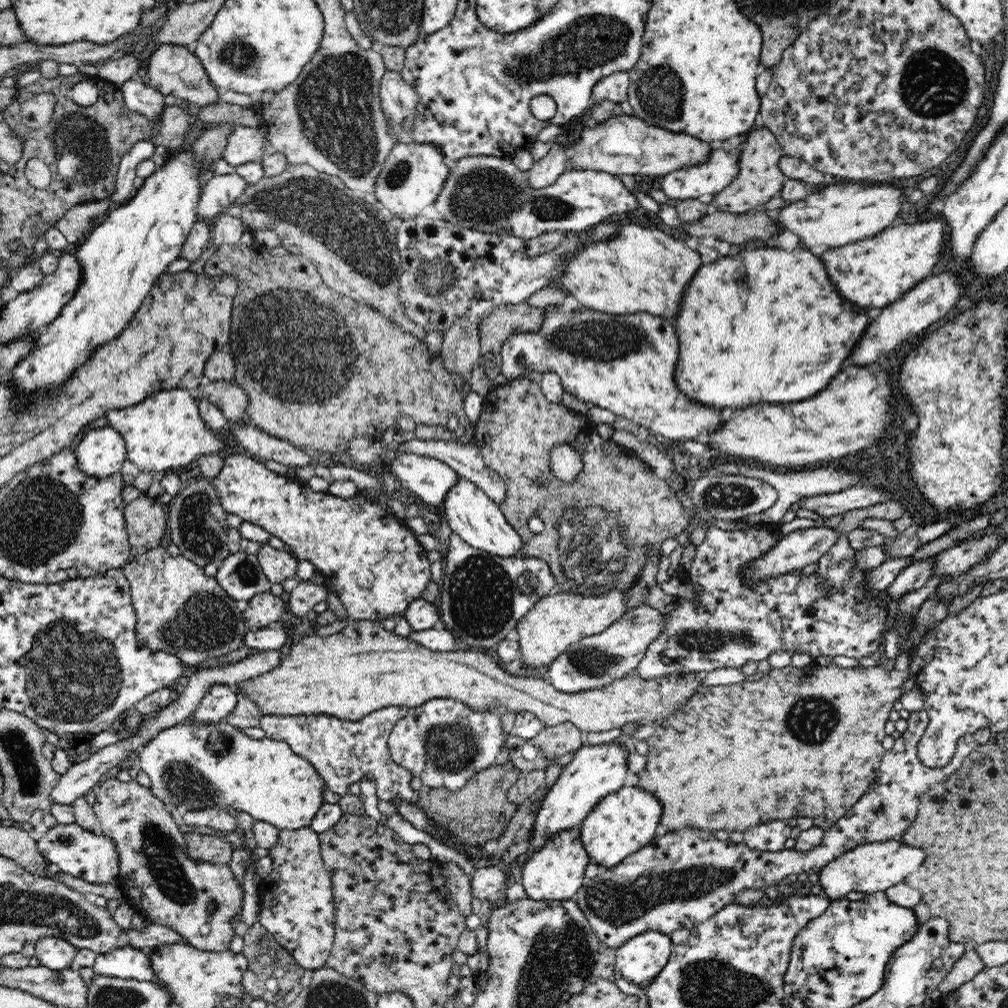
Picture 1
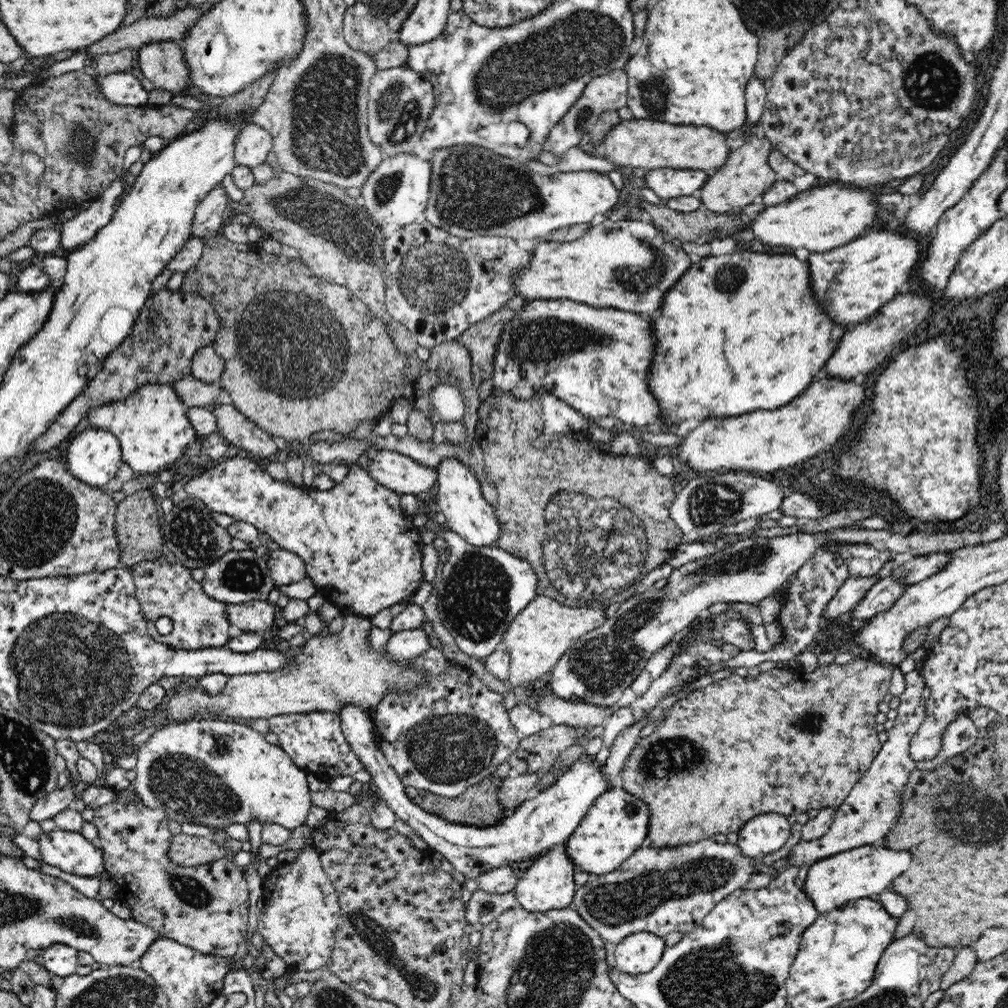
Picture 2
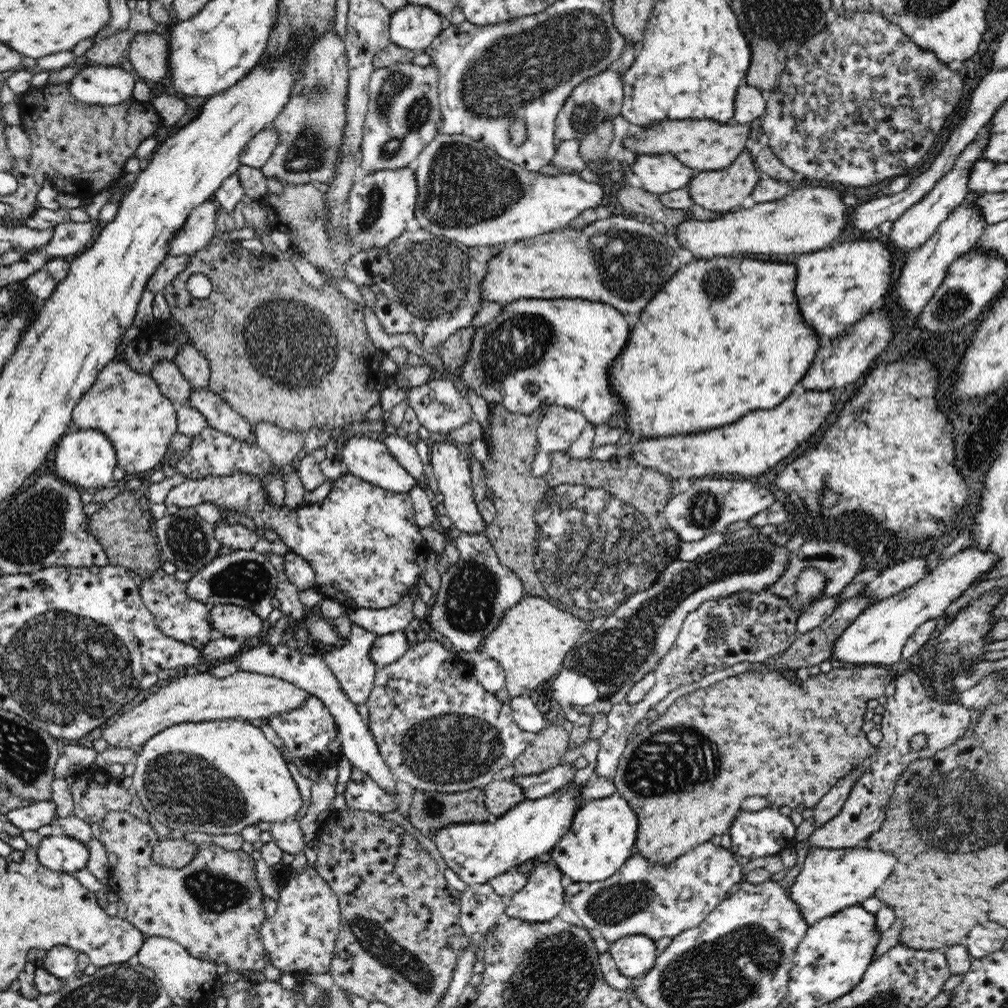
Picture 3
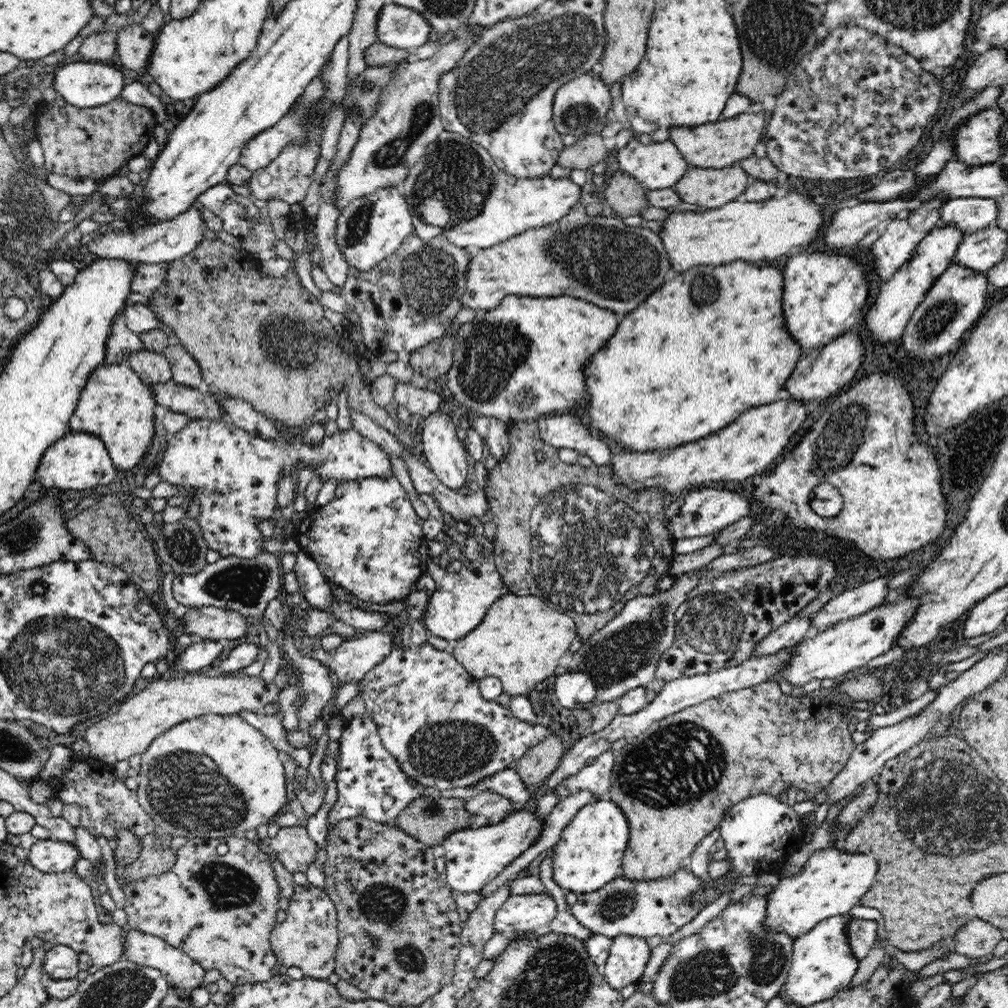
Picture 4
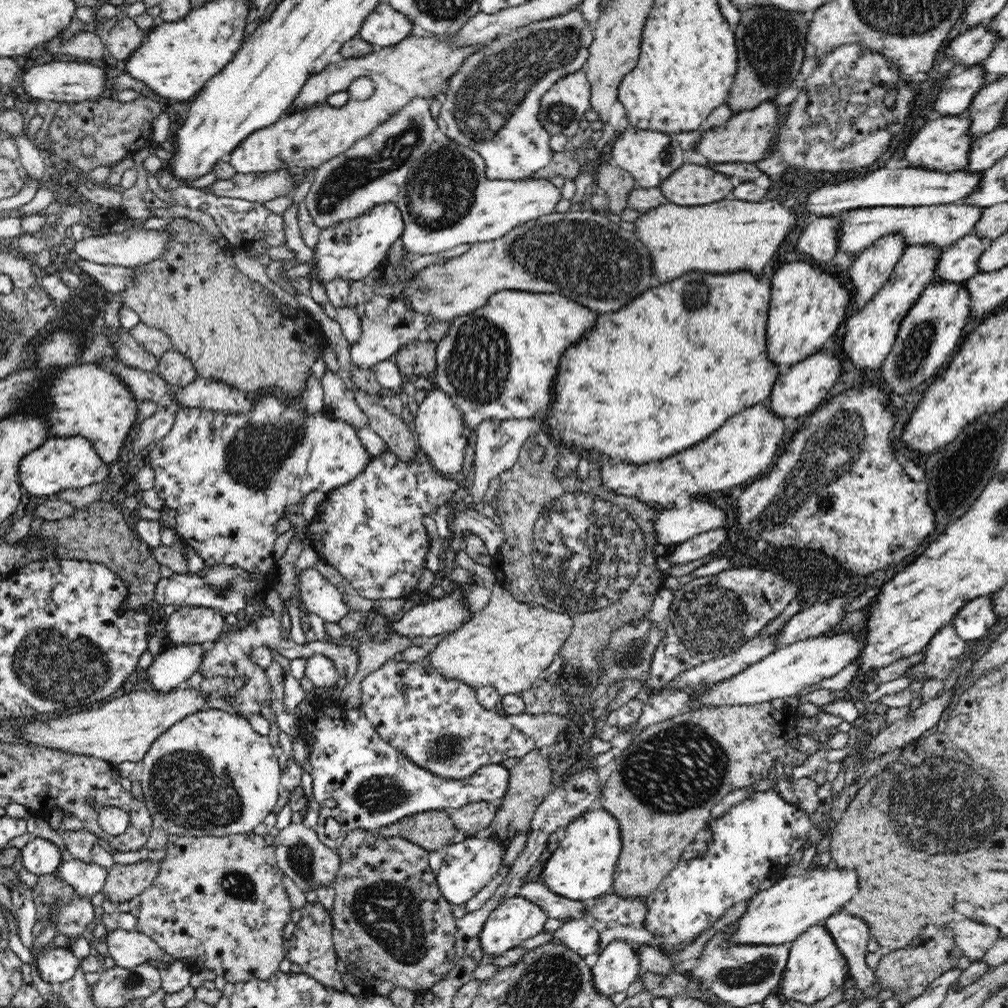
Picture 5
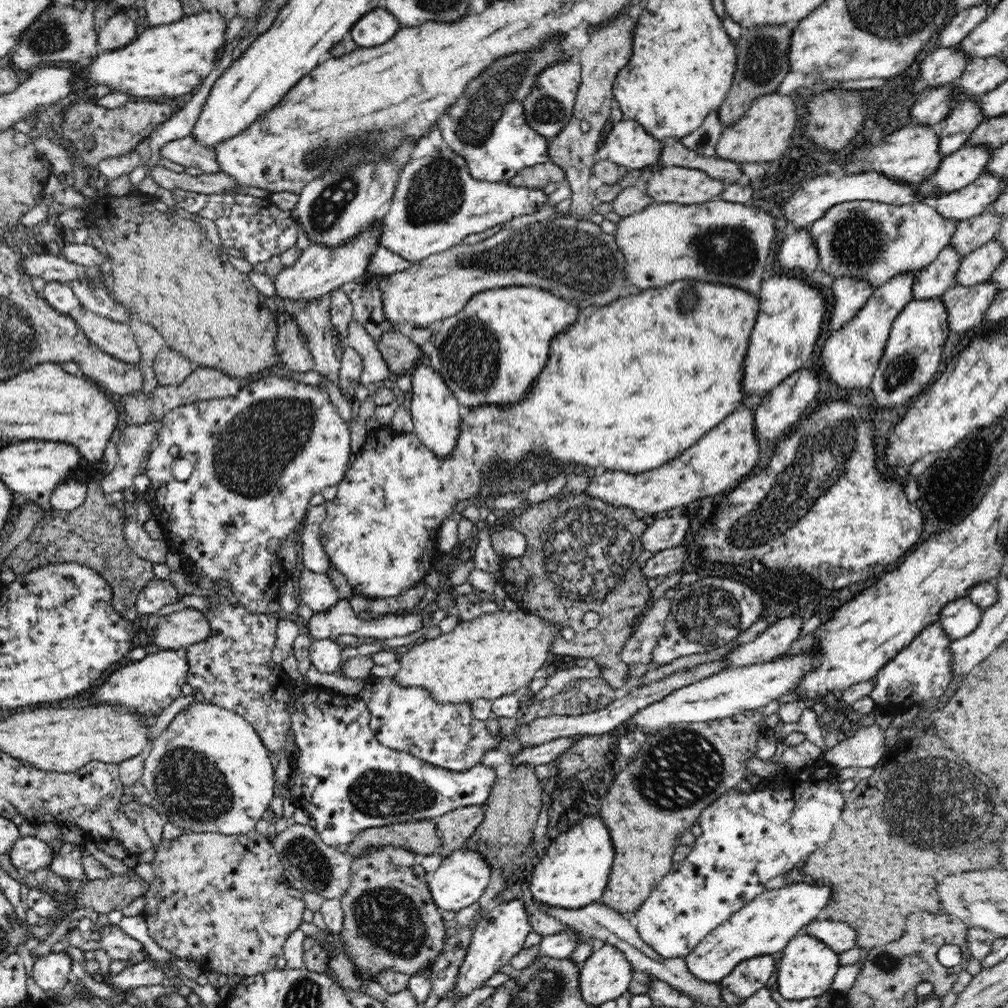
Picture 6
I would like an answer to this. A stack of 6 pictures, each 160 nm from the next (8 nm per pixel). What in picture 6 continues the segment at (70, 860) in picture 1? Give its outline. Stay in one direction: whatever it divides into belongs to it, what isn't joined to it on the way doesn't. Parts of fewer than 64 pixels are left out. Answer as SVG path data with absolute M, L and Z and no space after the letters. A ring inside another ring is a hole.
M35 836L16 838L8 852L11 863L21 871L36 872L49 867L55 856L49 844Z

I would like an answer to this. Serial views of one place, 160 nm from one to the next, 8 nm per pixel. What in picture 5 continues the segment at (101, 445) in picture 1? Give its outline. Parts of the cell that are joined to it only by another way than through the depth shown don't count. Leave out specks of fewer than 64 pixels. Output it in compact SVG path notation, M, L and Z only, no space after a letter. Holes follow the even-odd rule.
M51 436L32 452L22 456L18 462L18 481L32 496L39 498L56 494L64 488L82 488L94 482L106 480L108 470L102 459L96 455L92 443L81 436Z

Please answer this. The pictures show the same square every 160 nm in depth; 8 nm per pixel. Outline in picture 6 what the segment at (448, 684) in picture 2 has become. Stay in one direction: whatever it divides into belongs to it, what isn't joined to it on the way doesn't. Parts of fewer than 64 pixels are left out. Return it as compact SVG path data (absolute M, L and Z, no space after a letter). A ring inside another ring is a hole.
M713 661L708 663L699 664L689 671L675 672L671 675L653 683L647 683L642 686L636 686L629 691L623 698L615 699L613 702L607 704L604 709L596 710L593 713L584 713L582 716L548 716L548 718L538 718L534 720L530 726L524 724L520 726L518 730L518 736L520 736L520 742L525 747L535 747L544 742L554 740L556 738L574 737L577 735L602 735L605 732L614 731L620 724L624 724L628 721L633 714L648 707L648 704L656 702L656 700L662 700L664 696L668 696L672 690L676 688L682 688L686 684L692 684L692 682L698 682L712 674L716 674L722 671L722 661ZM369 676L366 679L365 687L359 694L360 698L367 704L371 714L369 723L373 736L384 747L406 752L420 761L445 768L453 772L465 772L480 763L486 752L493 750L500 742L501 736L491 736L485 728L485 722L473 718L470 703L440 704L436 703L430 693L422 687L402 687L392 677L384 680Z

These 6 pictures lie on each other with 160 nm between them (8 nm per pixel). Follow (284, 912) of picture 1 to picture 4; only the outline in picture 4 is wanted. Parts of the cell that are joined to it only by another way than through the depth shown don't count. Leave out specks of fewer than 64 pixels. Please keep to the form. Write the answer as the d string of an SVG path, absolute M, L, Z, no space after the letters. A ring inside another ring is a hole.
M295 885L294 894L289 899L287 917L281 924L277 924L271 932L270 942L276 958L282 966L298 966L304 977L323 980L324 982L335 973L335 958L339 944L338 913L336 905L330 899L329 894L312 885Z

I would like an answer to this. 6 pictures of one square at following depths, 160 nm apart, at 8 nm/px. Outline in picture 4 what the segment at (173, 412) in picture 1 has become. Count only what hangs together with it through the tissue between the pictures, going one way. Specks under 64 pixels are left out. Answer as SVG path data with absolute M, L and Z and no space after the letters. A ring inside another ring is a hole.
M127 360L118 364L104 363L89 373L84 388L80 390L78 404L69 420L69 429L71 432L88 433L98 437L104 443L115 468L128 470L134 468L150 448L150 442L154 438L154 414L157 411L159 411L159 406L154 401L149 385L144 384L131 370Z

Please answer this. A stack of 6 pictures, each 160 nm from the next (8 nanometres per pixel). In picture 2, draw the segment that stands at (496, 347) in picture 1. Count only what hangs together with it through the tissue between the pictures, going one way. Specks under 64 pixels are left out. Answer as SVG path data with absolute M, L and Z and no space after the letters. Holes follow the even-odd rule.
M499 309L480 323L473 324L455 339L470 353L472 386L477 390L481 400L494 392L492 358L496 354L499 334L514 314L512 310Z

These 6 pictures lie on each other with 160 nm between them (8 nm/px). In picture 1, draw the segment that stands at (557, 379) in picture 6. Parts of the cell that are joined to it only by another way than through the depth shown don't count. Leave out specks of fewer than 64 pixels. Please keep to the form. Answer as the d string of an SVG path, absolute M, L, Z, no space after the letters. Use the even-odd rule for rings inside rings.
M763 247L743 251L736 256L720 257L711 264L703 265L699 272L696 272L692 280L689 280L688 288L684 288L683 296L678 318L676 318L676 322L672 322L674 328L676 328L678 342L680 342L680 346L678 346L680 348L678 350L680 358L676 360L677 364L674 368L674 385L692 403L714 409L744 408L744 406L754 406L754 404L760 404L760 402L788 404L788 402L800 402L800 400L806 400L806 398L818 394L820 390L824 390L828 386L832 376L836 376L842 362L848 358L848 354L852 352L852 348L856 346L856 342L864 334L864 328L870 322L868 320L868 310L852 308L852 304L842 300L838 296L838 292L832 290L832 286L826 278L826 272L824 272L824 264L820 262L820 258L816 258L814 254L810 254L806 250L800 250L800 248L786 252L786 250L779 248ZM233 451L227 452L223 455L222 468L219 473L210 479L210 483L216 487L216 495L218 495L218 503L222 505L226 513L236 514L243 521L252 522L264 528L264 530L270 535L282 540L286 543L290 549L292 549L292 554L297 558L298 561L308 561L312 566L316 567L316 572L323 577L323 586L329 592L334 592L338 595L338 599L342 601L342 604L347 610L347 616L349 619L354 620L371 620L380 621L386 616L402 616L404 610L408 608L408 604L411 601L422 598L422 592L426 590L428 582L430 582L430 562L428 561L427 551L424 550L422 545L418 543L418 539L414 533L408 529L404 524L403 520L400 520L395 514L389 512L389 506L387 502L381 501L379 498L384 496L387 489L387 482L382 484L379 489L380 492L376 498L369 495L364 490L358 490L354 496L348 498L334 496L329 492L324 491L312 491L308 484L304 481L300 481L298 478L291 478L287 474L279 475L270 471L264 463L252 456L242 456Z

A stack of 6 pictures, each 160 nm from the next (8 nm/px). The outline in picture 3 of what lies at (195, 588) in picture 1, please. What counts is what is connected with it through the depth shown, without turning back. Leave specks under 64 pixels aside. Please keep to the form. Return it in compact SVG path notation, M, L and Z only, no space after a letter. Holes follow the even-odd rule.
M162 567L154 571L149 579L139 580L139 593L147 609L154 615L160 630L174 640L189 644L197 649L210 640L212 625L208 621L207 606L192 600L184 593L184 582L177 580L174 575L167 574Z

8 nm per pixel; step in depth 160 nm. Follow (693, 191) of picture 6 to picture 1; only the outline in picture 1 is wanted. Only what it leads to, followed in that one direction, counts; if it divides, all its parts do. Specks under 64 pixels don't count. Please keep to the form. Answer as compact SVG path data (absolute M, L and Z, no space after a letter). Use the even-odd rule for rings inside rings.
M755 127L743 139L744 144L738 153L736 178L724 190L716 192L706 199L711 210L738 213L761 208L783 188L786 178L778 167L778 160L782 158L784 151L774 134L766 128Z

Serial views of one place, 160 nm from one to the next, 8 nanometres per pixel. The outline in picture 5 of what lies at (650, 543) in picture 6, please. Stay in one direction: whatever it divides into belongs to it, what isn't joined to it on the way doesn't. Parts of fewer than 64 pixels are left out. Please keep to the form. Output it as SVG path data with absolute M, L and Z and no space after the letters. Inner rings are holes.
M700 500L690 501L685 508L663 508L654 523L654 535L656 541L664 546L674 546L690 540L698 533L702 534L720 528L726 522L726 511L722 506L719 508L717 503L708 503Z

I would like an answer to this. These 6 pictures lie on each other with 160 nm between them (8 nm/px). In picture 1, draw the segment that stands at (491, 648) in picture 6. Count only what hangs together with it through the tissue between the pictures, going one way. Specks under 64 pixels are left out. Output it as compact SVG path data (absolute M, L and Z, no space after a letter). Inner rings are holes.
M642 580L635 582L629 589L628 602L624 603L625 591L608 591L602 595L590 596L578 593L553 592L548 594L518 620L515 627L522 669L526 667L538 668L548 666L557 656L560 656L571 644L582 640L585 636L592 636L604 632L612 622L616 622L628 608L640 604L646 594L648 585ZM347 619L346 626L339 631L338 633L329 635L329 636L320 636L317 634L310 634L302 638L298 643L293 644L290 647L290 652L288 656L282 657L280 664L260 676L254 676L254 678L248 678L244 681L246 686L241 686L240 683L235 687L235 692L242 693L243 696L247 696L250 700L254 701L258 706L258 709L262 711L262 715L268 716L300 716L300 715L319 715L324 713L327 716L334 716L341 720L348 721L358 721L367 716L370 712L375 712L381 710L382 708L387 707L405 707L406 709L417 708L420 704L424 704L427 700L432 700L434 698L452 698L454 700L459 700L464 704L467 704L468 707L478 710L478 711L495 711L501 712L502 717L501 721L503 722L503 730L506 734L511 734L515 724L516 713L520 712L532 712L536 714L536 717L544 723L545 726L555 726L562 723L571 723L574 724L581 732L606 732L612 729L622 729L622 726L625 726L629 722L640 722L642 725L649 725L651 723L662 723L666 720L668 716L671 716L678 708L681 708L681 705L688 702L688 699L697 692L698 684L700 684L700 679L703 678L701 673L674 673L663 676L662 678L655 678L650 680L644 680L640 678L640 675L636 671L628 673L625 677L621 679L613 680L607 687L596 689L596 690L587 690L577 693L565 693L560 692L558 689L554 688L546 678L536 678L536 677L524 677L521 674L509 674L505 672L504 669L498 665L498 661L493 660L488 654L480 650L471 650L471 651L448 651L448 652L432 652L418 644L416 641L412 641L407 637L400 638L392 633L392 631L385 630L382 627L380 621L371 621L371 620L354 620Z

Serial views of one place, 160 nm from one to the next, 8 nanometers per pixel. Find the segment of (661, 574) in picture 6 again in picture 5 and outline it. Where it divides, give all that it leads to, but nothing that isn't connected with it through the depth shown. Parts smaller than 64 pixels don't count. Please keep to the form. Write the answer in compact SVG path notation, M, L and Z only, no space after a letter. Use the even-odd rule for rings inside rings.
M723 526L702 534L698 533L690 540L670 548L664 557L670 566L686 564L710 555L726 538L728 538L728 530Z

